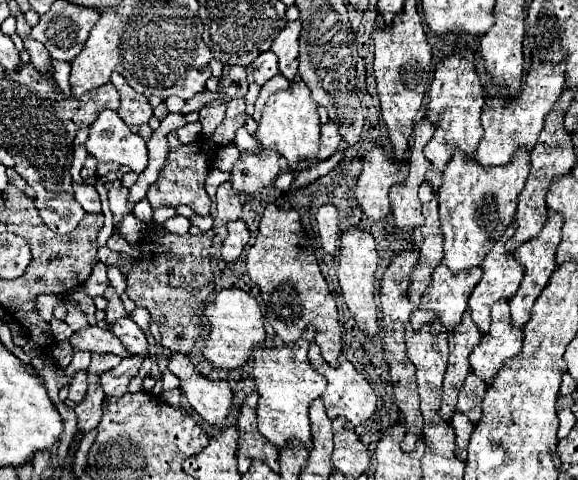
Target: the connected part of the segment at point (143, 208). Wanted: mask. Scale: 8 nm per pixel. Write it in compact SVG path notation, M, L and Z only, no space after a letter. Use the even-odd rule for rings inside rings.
M144 198L144 200L140 200L138 204L134 204L134 210L132 210L132 214L136 214L136 218L140 218L142 222L148 222L150 218L152 218L152 206L150 206L150 202Z

